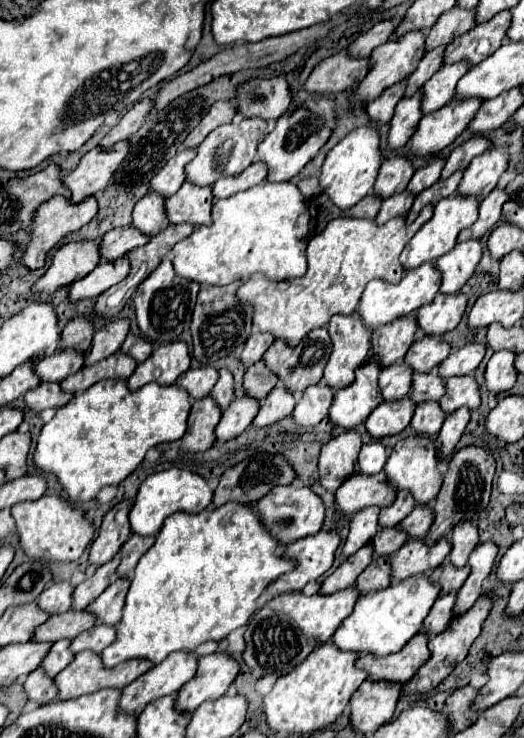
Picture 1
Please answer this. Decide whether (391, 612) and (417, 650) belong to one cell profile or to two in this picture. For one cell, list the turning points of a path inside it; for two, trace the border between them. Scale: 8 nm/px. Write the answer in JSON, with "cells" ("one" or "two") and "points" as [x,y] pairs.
{"cells":"two","points":[[359,654],[374,654],[375,656],[383,657],[390,656],[390,653],[401,652],[423,630]]}

